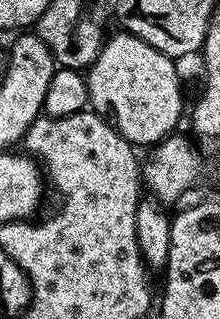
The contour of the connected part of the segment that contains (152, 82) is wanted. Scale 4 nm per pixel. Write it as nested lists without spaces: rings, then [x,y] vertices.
[[[127,31],[113,32],[105,41],[98,59],[87,70],[88,104],[91,112],[110,122],[133,146],[149,145],[155,147],[177,132],[176,124],[180,116],[185,116],[184,97],[180,94],[180,73],[176,70],[177,62],[167,57],[162,51],[147,45],[140,37]]]

